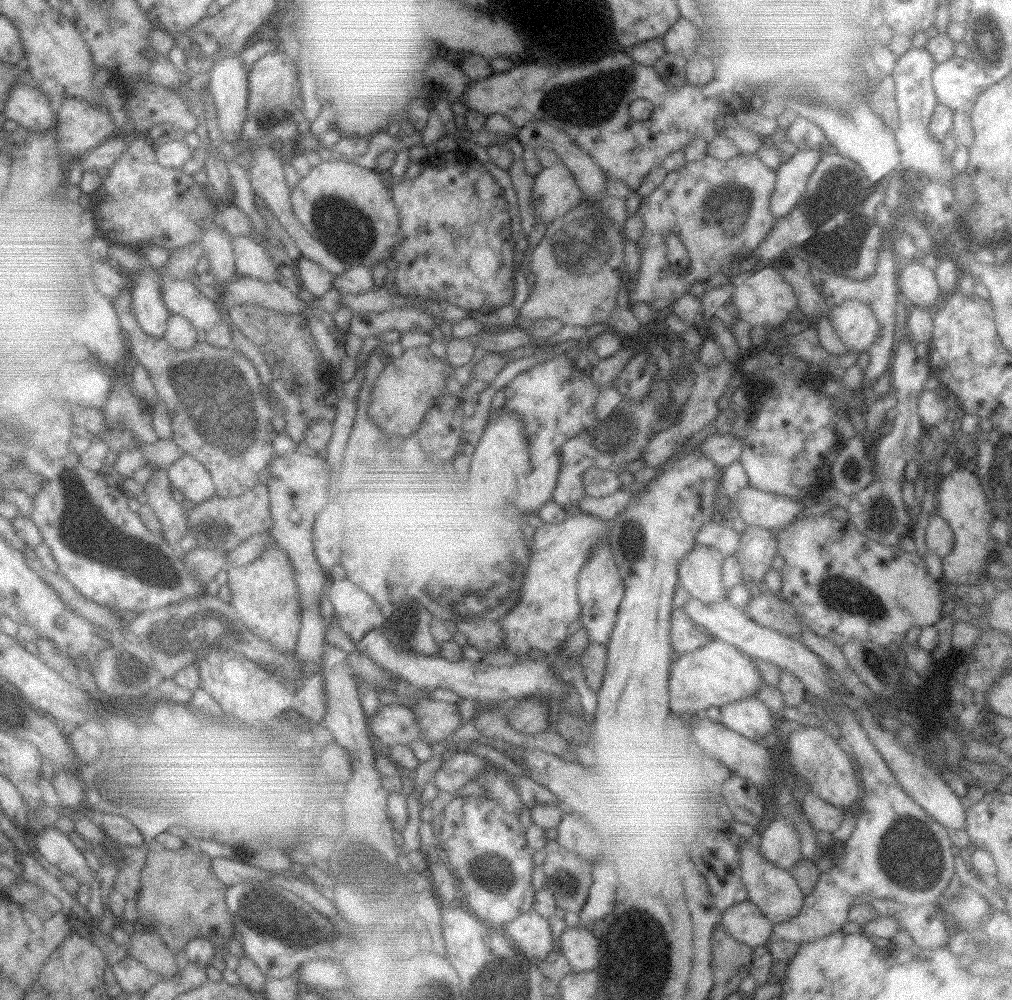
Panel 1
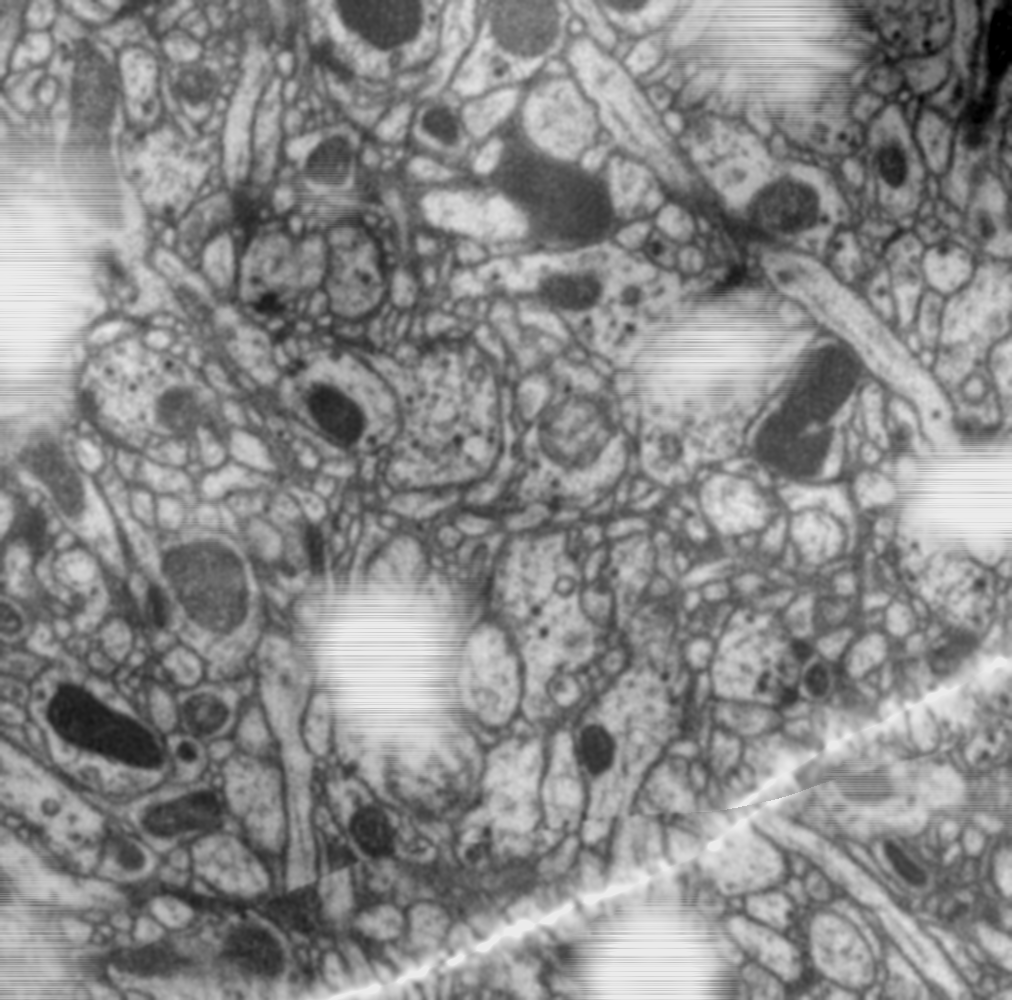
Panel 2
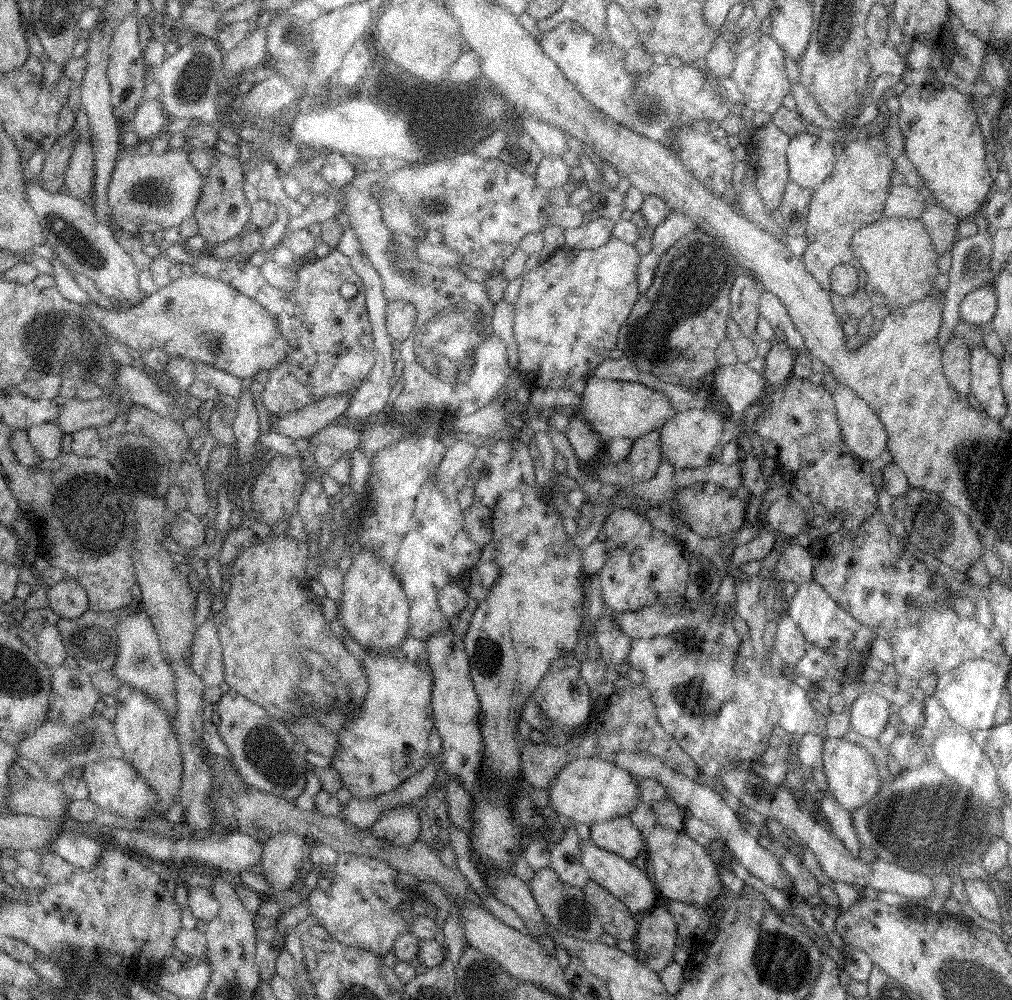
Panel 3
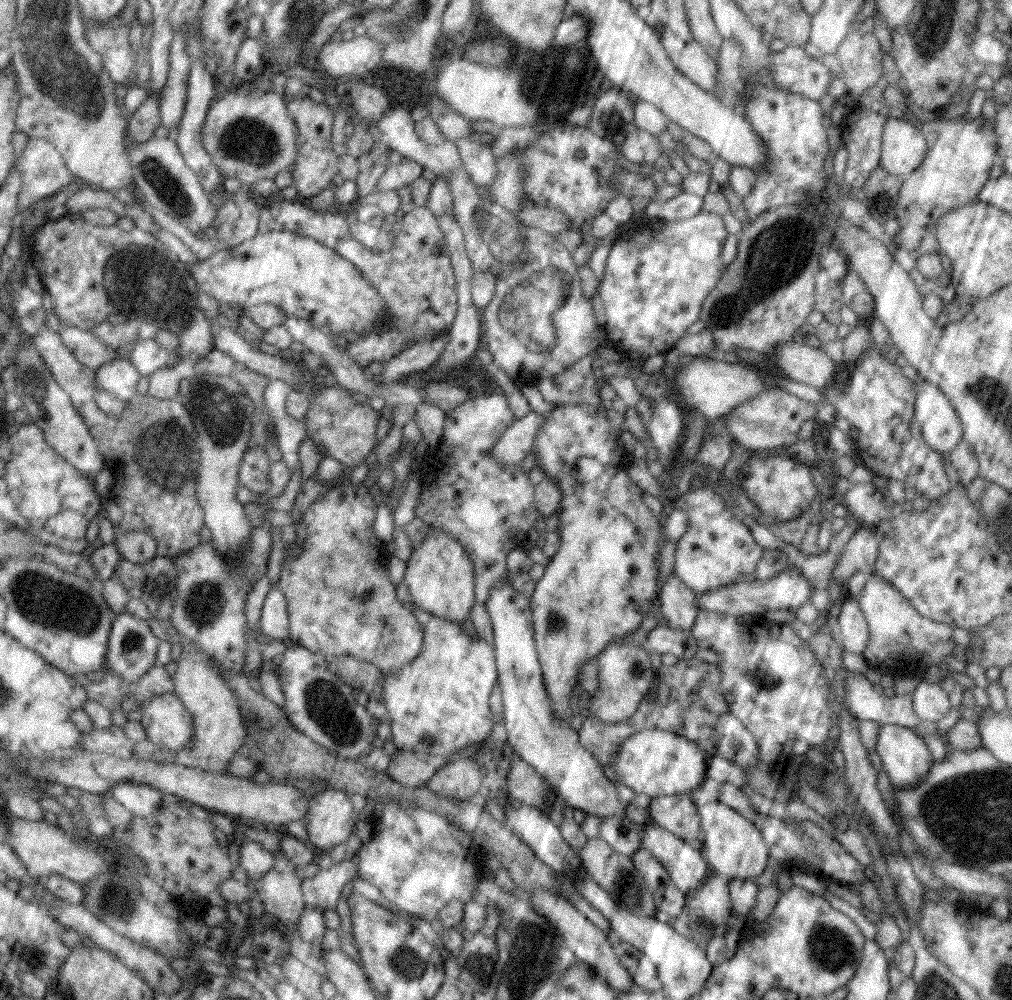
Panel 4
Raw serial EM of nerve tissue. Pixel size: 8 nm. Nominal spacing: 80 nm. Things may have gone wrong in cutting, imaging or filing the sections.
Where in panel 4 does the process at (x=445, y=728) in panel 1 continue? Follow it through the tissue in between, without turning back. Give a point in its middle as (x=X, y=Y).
(x=328, y=816)

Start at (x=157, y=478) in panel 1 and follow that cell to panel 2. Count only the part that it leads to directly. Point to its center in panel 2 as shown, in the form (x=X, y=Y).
(x=164, y=710)

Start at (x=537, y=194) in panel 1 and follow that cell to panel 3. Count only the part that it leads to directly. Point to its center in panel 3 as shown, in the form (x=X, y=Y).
(x=400, y=316)

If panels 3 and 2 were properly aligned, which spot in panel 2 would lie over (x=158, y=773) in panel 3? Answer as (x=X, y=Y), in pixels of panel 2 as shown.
(x=264, y=848)

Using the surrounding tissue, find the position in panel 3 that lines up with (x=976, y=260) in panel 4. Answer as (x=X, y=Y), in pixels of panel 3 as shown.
(x=890, y=272)

